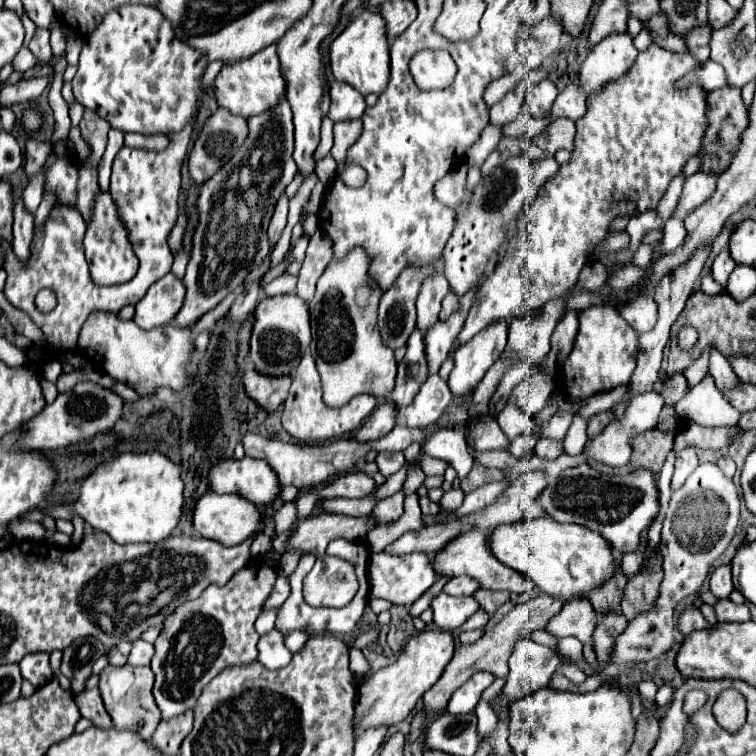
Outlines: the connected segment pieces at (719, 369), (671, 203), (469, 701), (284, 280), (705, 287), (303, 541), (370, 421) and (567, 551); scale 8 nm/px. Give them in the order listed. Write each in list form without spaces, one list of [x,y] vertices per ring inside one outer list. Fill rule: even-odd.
[[[712,349],[709,359],[709,372],[721,393],[723,393],[723,390],[734,388],[739,383],[739,379],[733,372],[729,362],[715,349]]]
[[[681,175],[673,178],[665,192],[665,196],[657,204],[656,212],[665,222],[672,216],[679,202],[684,181],[685,178]]]
[[[475,672],[463,686],[459,686],[459,690],[453,692],[447,712],[449,714],[467,714],[473,712],[481,692],[495,680],[495,676],[491,672]]]
[[[283,274],[279,278],[275,278],[273,282],[269,282],[263,292],[267,296],[275,296],[275,294],[285,294],[285,292],[295,292],[295,284],[297,284],[297,278],[289,276],[289,274]]]
[[[703,276],[701,278],[701,290],[705,294],[721,294],[723,292],[723,286],[719,282],[715,282],[713,276]]]
[[[321,514],[301,520],[295,532],[287,538],[289,550],[299,550],[301,556],[321,556],[327,544],[335,538],[367,538],[367,532],[377,526],[371,516],[343,516],[343,514]]]
[[[389,400],[389,402],[385,402],[383,406],[379,406],[379,408],[367,418],[367,422],[357,430],[355,438],[357,438],[359,442],[377,440],[377,438],[385,436],[395,424],[397,424],[397,408],[395,408],[395,404]]]
[[[547,516],[499,526],[499,530],[493,530],[491,534],[491,550],[503,564],[531,576],[541,592],[563,602],[579,596],[587,598],[591,590],[611,580],[619,564],[609,542],[599,532],[579,524],[559,524]]]

